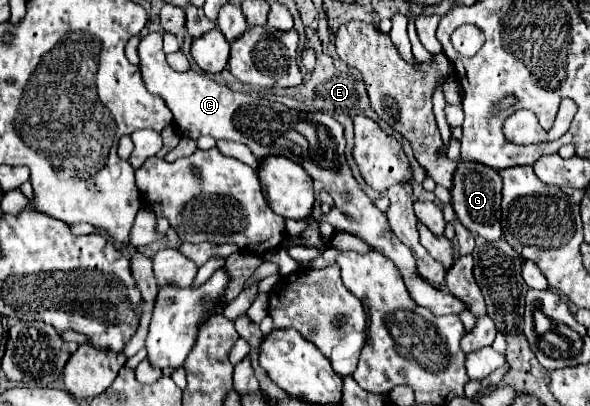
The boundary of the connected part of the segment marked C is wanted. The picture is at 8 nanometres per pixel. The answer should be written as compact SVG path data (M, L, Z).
M149 32L141 38L138 45L138 69L142 73L144 85L150 93L160 95L168 109L174 115L174 125L186 139L198 139L202 135L210 135L214 139L226 139L234 143L244 143L252 149L252 153L258 159L266 159L270 155L282 155L288 157L296 163L300 163L308 175L322 183L324 189L332 195L334 199L334 209L322 219L332 223L336 229L348 231L366 243L374 245L378 251L382 251L388 259L394 261L394 265L400 269L402 277L406 279L406 287L416 299L416 303L428 307L434 315L460 315L462 311L468 309L464 301L454 297L452 293L446 291L436 291L436 287L428 287L426 281L416 271L416 261L412 259L412 253L408 247L392 235L388 227L388 219L382 211L376 209L372 199L364 193L360 183L354 179L348 163L346 163L346 139L344 139L344 127L328 113L308 113L308 111L298 111L290 109L282 103L270 101L260 95L250 95L250 93L234 93L228 87L218 85L216 81L208 79L208 75L196 73L196 71L184 71L178 73L174 71L164 57L163 34L161 32Z

